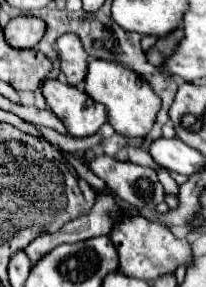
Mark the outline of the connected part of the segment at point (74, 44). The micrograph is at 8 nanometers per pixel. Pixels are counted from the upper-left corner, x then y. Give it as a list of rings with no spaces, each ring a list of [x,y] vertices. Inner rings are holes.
[[[62,34],[56,42],[56,50],[60,56],[60,72],[66,76],[68,84],[82,88],[86,76],[86,52],[74,34]]]

